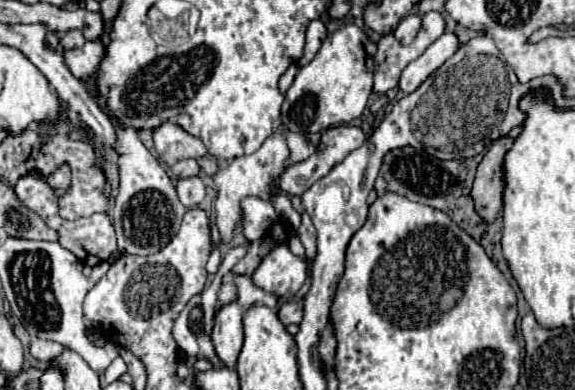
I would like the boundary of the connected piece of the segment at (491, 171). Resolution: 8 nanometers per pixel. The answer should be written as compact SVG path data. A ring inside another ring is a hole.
M510 136L496 140L490 146L490 150L484 154L482 162L478 164L476 180L472 186L472 198L478 214L486 222L492 222L502 210L502 190L506 186L502 162L504 162L506 150L510 150L512 144L514 144L514 138Z

